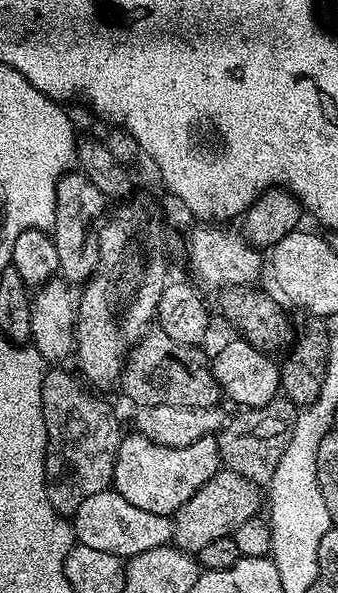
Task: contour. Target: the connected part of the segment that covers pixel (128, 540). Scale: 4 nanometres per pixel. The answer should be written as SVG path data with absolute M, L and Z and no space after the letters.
M113 490L92 494L77 506L73 527L78 543L93 546L93 550L105 550L120 558L130 558L143 554L145 550L162 548L170 545L173 540L172 517L149 514L149 510L141 510L125 502L125 498Z

